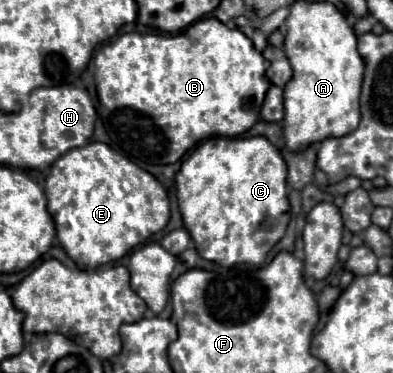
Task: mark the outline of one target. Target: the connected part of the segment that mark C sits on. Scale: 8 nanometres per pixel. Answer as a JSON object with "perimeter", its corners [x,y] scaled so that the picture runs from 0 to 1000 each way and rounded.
{"perimeter":[[[669,365],[644,370],[532,370],[511,381],[471,429],[445,472],[455,563],[466,552],[466,595],[486,627],[501,676],[562,713],[598,708],[664,708],[679,676],[720,638],[735,601],[730,536],[730,445],[710,402]]]}

